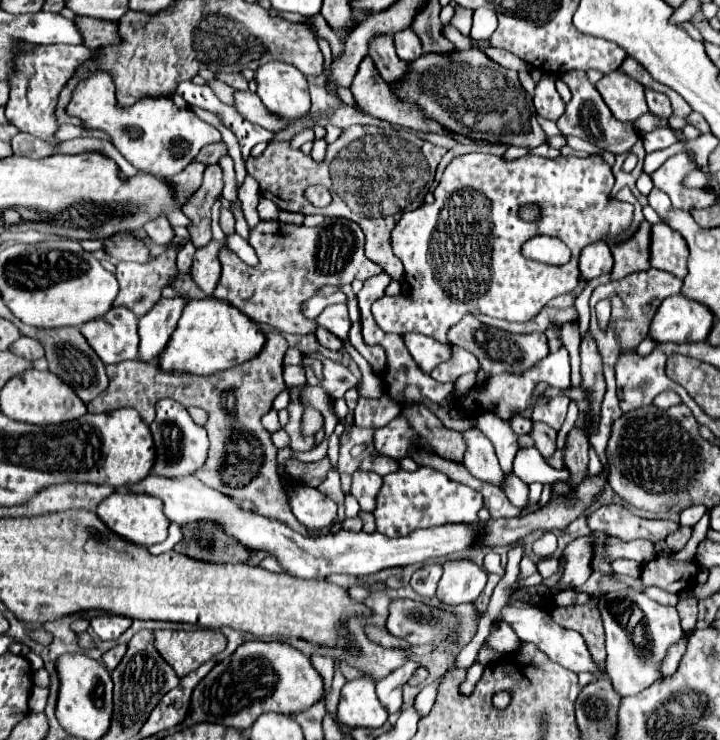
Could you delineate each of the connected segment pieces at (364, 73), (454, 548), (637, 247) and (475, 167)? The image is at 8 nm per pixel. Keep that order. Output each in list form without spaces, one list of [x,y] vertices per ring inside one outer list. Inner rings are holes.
[[[365,57],[359,65],[359,71],[351,83],[351,93],[353,93],[353,99],[355,99],[355,109],[369,115],[369,117],[375,117],[375,119],[381,119],[381,121],[387,121],[387,123],[393,123],[393,125],[399,125],[399,127],[407,127],[407,129],[413,129],[413,131],[421,131],[421,133],[437,133],[437,135],[445,135],[445,137],[451,137],[453,141],[457,143],[463,143],[463,145],[485,145],[481,141],[475,141],[475,139],[469,139],[465,135],[453,135],[451,131],[445,131],[445,127],[441,127],[441,123],[437,123],[435,119],[429,119],[423,115],[423,111],[419,107],[413,107],[413,103],[405,103],[403,99],[399,99],[387,83],[381,81],[381,77],[377,75],[377,69],[373,65],[373,61],[369,57]]]
[[[151,473],[143,481],[129,485],[125,491],[159,497],[163,501],[165,517],[177,525],[193,523],[199,519],[217,521],[227,533],[235,535],[243,545],[247,545],[253,551],[263,551],[263,553],[275,555],[279,559],[279,563],[291,575],[301,577],[301,579],[321,579],[331,573],[365,577],[365,575],[373,575],[381,569],[389,569],[389,567],[405,567],[405,565],[415,565],[415,563],[421,563],[427,559],[463,553],[475,545],[475,539],[481,531],[479,523],[473,523],[473,525],[441,525],[441,527],[421,529],[421,531],[413,531],[407,537],[395,537],[395,539],[389,539],[387,535],[381,535],[381,533],[363,533],[363,531],[361,533],[337,531],[337,533],[303,537],[281,521],[271,521],[255,511],[239,509],[235,499],[203,485],[193,475],[185,477],[185,479],[161,479],[161,475]]]
[[[643,221],[633,237],[629,237],[623,243],[611,245],[615,265],[611,271],[611,279],[623,279],[629,273],[645,271],[649,269],[649,239],[651,237],[651,225]]]
[[[469,153],[455,157],[435,189],[435,203],[421,205],[415,211],[405,213],[391,231],[391,247],[405,265],[405,281],[409,285],[409,297],[381,297],[373,303],[375,323],[385,333],[417,331],[433,337],[435,341],[449,343],[447,331],[461,321],[463,315],[479,313],[479,297],[485,295],[485,307],[497,307],[497,317],[507,321],[529,321],[533,319],[553,297],[569,293],[577,287],[577,263],[581,249],[593,241],[607,239],[607,235],[619,235],[631,225],[633,205],[617,199],[609,201],[615,177],[611,167],[599,157],[537,157],[525,155],[517,161],[503,161],[495,155]],[[535,203],[541,217],[537,221],[523,221],[519,207]],[[535,235],[559,237],[571,249],[571,261],[565,265],[545,265],[523,257],[521,249],[525,241]]]

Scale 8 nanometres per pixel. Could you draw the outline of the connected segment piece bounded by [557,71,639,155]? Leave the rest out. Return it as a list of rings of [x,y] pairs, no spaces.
[[[567,71],[565,75],[561,75],[561,81],[567,83],[567,87],[571,89],[571,101],[567,103],[565,107],[565,113],[557,119],[557,127],[559,131],[569,137],[569,135],[575,135],[575,137],[581,137],[601,149],[607,149],[615,155],[619,153],[629,153],[629,149],[633,147],[633,143],[639,139],[631,127],[631,123],[621,123],[617,121],[609,107],[605,105],[605,101],[601,99],[599,91],[595,89],[595,85],[589,83],[587,79],[587,73],[585,71]]]

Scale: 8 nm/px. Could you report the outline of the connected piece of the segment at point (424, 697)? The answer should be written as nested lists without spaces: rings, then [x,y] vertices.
[[[441,679],[433,681],[431,685],[427,685],[427,687],[417,695],[417,699],[415,699],[415,707],[419,709],[421,717],[425,717],[425,715],[427,715],[427,705],[433,705],[433,703],[435,703],[435,695],[437,695],[439,683],[441,683]]]

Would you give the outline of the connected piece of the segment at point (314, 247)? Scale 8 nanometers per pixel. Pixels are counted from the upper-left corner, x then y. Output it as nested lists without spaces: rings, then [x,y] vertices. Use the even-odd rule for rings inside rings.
[[[325,217],[325,223],[319,227],[259,221],[259,225],[251,229],[247,241],[259,257],[257,267],[243,263],[231,249],[221,249],[221,277],[213,297],[229,301],[253,321],[265,323],[279,333],[315,333],[319,325],[313,319],[307,319],[301,309],[307,299],[311,299],[325,285],[339,289],[355,279],[365,281],[383,271],[377,263],[365,257],[363,231],[349,219]]]

